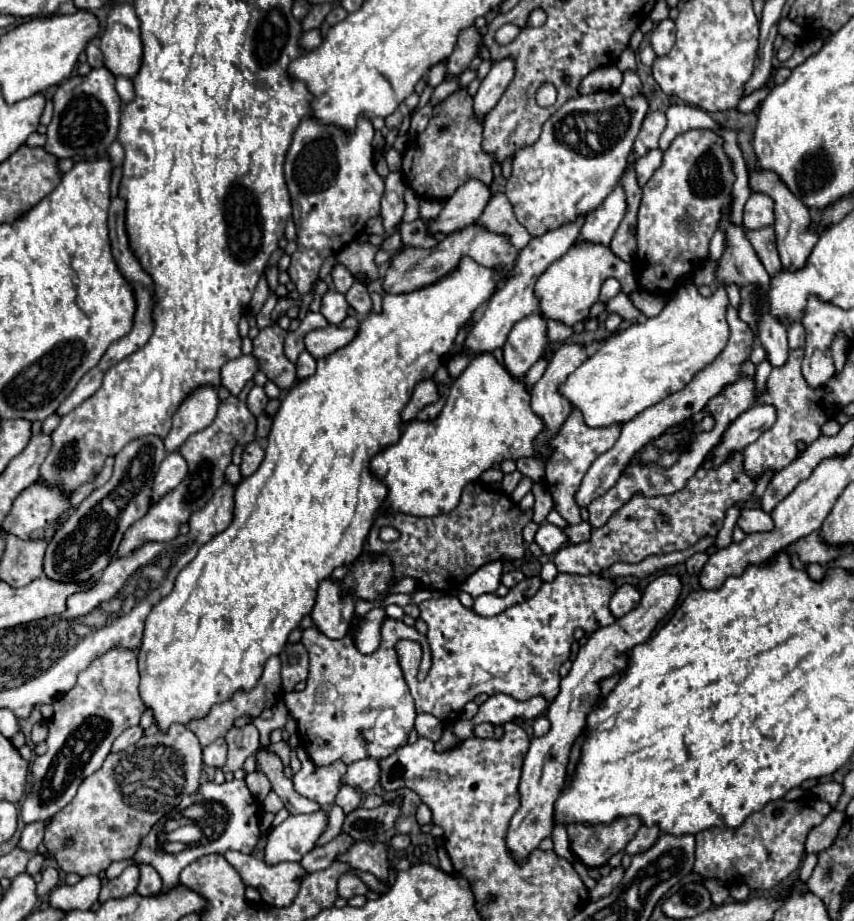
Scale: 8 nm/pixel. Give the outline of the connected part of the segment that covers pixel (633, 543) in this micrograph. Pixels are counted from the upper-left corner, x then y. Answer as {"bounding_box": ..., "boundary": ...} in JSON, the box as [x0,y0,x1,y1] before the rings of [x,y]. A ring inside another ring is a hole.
{"bounding_box":[554,455,756,575],"boundary":[[[734,455],[732,461],[722,463],[718,469],[700,467],[686,487],[662,497],[634,495],[620,511],[616,511],[608,523],[592,531],[590,541],[580,545],[564,545],[554,555],[554,565],[560,573],[590,575],[612,567],[614,563],[640,563],[650,555],[664,555],[672,551],[684,551],[704,537],[714,537],[722,523],[724,513],[732,503],[752,499],[756,481],[746,479],[742,471],[742,455]]]}

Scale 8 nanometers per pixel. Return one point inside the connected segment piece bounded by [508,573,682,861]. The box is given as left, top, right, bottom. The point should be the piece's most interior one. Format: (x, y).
(608, 650)

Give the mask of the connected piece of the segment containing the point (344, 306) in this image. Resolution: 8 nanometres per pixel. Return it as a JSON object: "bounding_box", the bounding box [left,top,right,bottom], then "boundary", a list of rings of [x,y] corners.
{"bounding_box":[320,287,348,325],"boundary":[[[332,287],[326,291],[326,295],[322,297],[322,305],[320,305],[320,313],[326,317],[326,321],[330,325],[338,325],[346,319],[348,315],[348,303],[344,299],[342,293],[334,291]]]}

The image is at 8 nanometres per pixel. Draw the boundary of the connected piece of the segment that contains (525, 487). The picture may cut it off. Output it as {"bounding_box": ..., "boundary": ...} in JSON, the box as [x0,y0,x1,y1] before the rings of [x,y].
{"bounding_box":[510,477,534,503],"boundary":[[[522,477],[522,479],[520,479],[520,483],[518,483],[518,487],[514,489],[514,493],[512,493],[510,497],[512,497],[516,503],[520,503],[520,499],[522,499],[530,489],[532,489],[532,485],[534,485],[534,483],[532,483],[532,479]]]}

